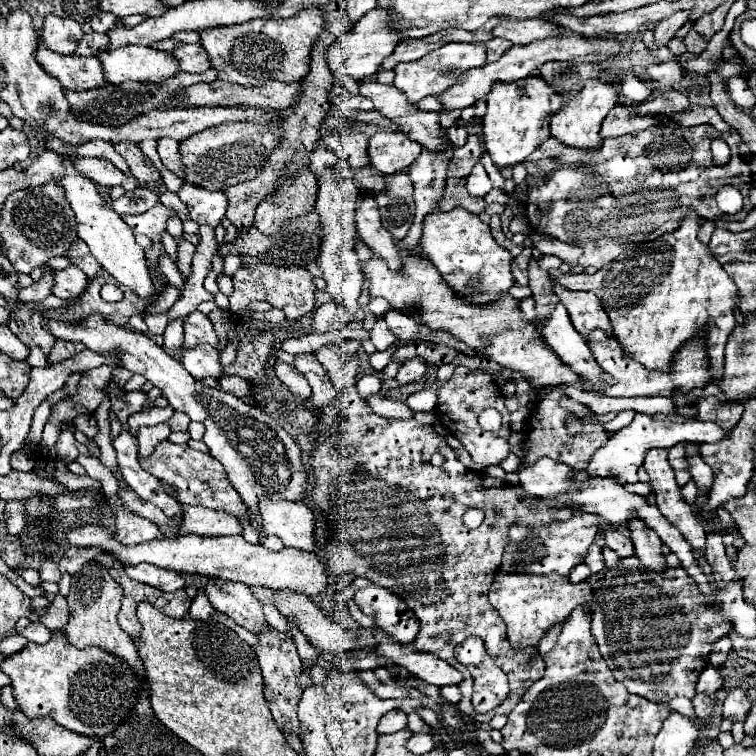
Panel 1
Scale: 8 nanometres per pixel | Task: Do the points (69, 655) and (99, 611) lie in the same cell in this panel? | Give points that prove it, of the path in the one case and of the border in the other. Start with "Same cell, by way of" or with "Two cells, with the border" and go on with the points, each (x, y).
Two cells, with the border (63, 631), (67, 640), (77, 648), (97, 647), (117, 656)

